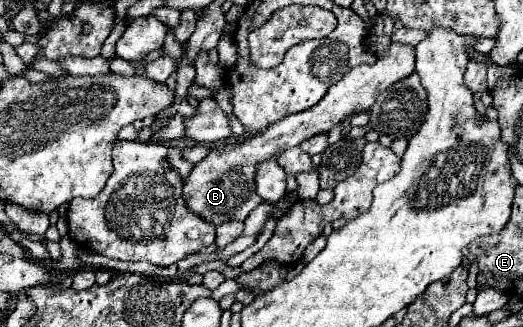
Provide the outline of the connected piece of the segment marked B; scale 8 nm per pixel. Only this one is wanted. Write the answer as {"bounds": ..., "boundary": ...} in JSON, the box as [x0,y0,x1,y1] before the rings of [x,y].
{"bounds":[182,42,414,226],"boundary":[[[392,42],[392,48],[388,48],[388,54],[384,58],[378,58],[378,62],[372,66],[362,64],[362,66],[352,68],[310,110],[304,110],[300,114],[290,114],[270,124],[264,132],[240,140],[240,144],[234,148],[226,148],[226,146],[222,146],[220,150],[212,148],[202,162],[194,164],[190,176],[184,180],[182,194],[184,194],[186,206],[194,214],[198,214],[202,220],[214,226],[230,222],[230,220],[246,220],[246,216],[258,204],[262,204],[262,198],[256,194],[256,164],[258,162],[278,158],[284,150],[298,146],[300,142],[316,134],[330,132],[338,122],[346,120],[350,114],[372,108],[380,92],[384,92],[388,86],[402,80],[404,76],[410,76],[412,72],[414,72],[414,48]]]}

